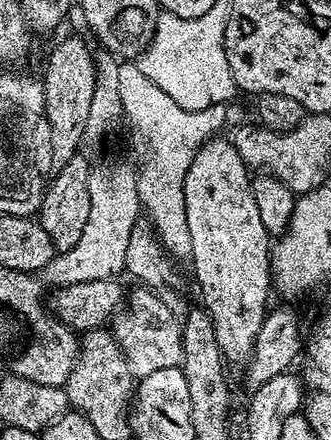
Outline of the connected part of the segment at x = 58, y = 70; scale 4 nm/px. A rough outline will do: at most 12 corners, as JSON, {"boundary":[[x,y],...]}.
{"boundary":[[65,38],[45,66],[48,161],[82,149],[95,91],[94,51]]}

